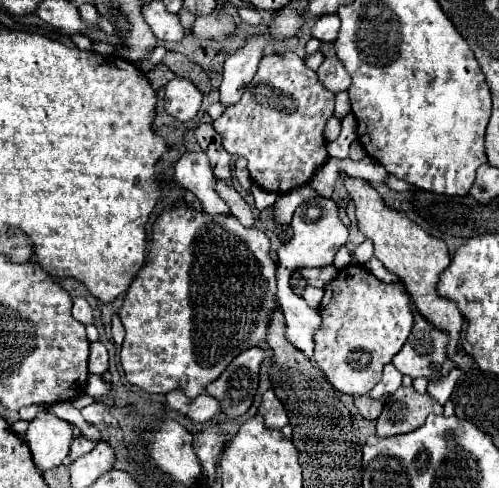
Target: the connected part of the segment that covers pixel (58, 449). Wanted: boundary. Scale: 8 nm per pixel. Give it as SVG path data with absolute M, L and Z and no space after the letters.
M40 412L28 428L26 442L40 472L64 464L72 444L72 426L50 412Z

